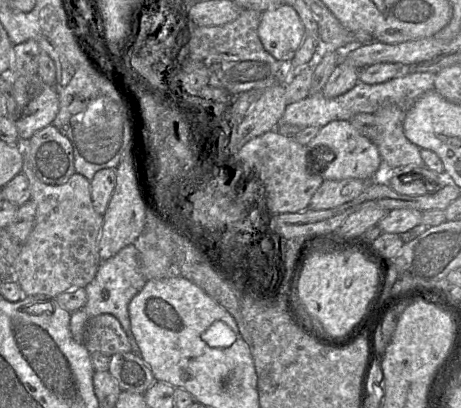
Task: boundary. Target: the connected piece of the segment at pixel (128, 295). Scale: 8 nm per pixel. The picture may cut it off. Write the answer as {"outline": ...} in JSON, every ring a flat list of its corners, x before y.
{"outline":[[133,244,122,248,111,258,102,261,95,277,85,287,87,301,83,309,89,317,95,317,100,314,109,314,115,317,131,346,131,353,141,357,141,353,131,331,128,305,131,299,144,287,146,279,141,272,141,257]]}

